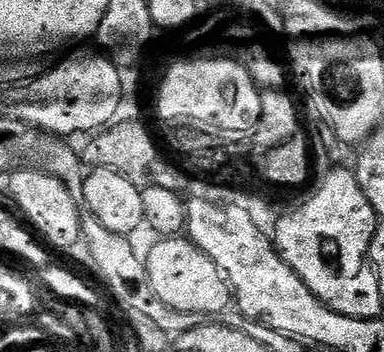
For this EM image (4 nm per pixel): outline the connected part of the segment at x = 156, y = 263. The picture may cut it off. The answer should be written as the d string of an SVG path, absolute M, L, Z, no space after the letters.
M187 237L175 239L161 238L146 255L146 266L152 292L157 300L170 309L181 311L187 315L216 315L219 311L227 312L230 305L230 288L223 272Z

